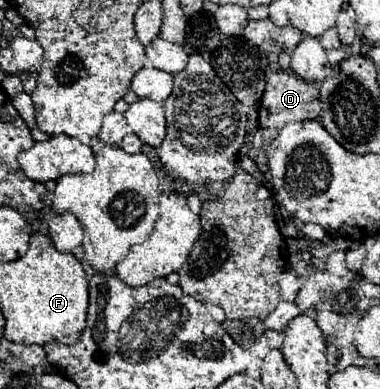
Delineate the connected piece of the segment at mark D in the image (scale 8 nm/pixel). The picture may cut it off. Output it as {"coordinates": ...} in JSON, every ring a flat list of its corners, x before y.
{"coordinates":[[279,70,267,76,267,90,261,100,261,110,259,110,259,130,265,142,271,142,275,134,289,122,299,122,299,120,317,120,319,118,319,102,317,102,317,90,313,84,307,80,299,78,297,74,289,70]]}

